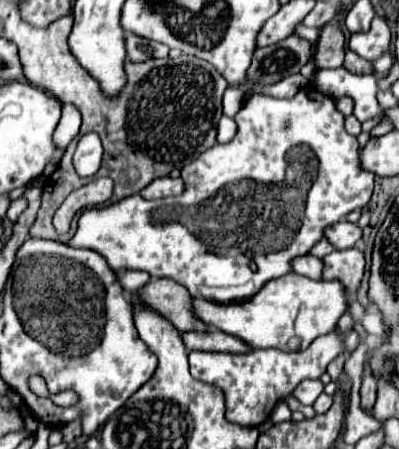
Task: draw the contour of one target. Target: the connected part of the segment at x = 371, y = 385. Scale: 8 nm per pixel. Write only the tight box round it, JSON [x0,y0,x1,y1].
[361,366,377,410]

